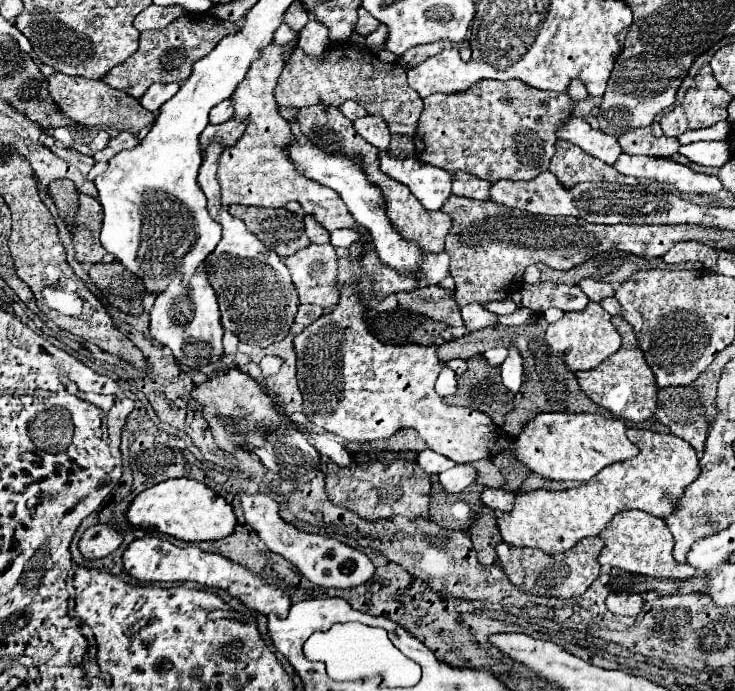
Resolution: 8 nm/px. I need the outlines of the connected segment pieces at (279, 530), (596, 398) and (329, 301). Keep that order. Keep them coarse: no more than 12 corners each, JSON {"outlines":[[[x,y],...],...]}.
{"outlines":[[[240,491],[246,521],[318,587],[368,581],[372,561],[280,517],[266,493]],[[612,317],[622,347],[580,389],[616,417],[656,411],[656,377],[630,323]],[[308,245],[284,259],[300,303],[334,309],[338,257]]]}

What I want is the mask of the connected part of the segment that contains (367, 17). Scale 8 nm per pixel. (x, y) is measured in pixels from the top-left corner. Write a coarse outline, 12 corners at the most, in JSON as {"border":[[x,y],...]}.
{"border":[[364,7],[358,9],[356,31],[360,37],[368,37],[378,29],[376,21]]}

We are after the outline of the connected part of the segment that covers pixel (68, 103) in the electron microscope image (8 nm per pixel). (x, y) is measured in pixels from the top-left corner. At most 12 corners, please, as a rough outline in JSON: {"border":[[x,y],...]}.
{"border":[[64,73],[50,97],[72,121],[140,133],[154,113],[104,81]]}

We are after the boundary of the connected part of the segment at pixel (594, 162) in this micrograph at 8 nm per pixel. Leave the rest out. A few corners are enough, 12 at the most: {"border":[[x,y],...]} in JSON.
{"border":[[570,141],[556,143],[550,171],[564,187],[638,185]]}

